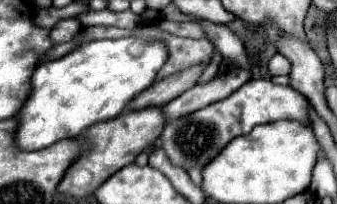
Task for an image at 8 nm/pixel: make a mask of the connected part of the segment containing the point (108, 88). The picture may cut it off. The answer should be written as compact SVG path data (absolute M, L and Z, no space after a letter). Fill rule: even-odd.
M122 37L82 43L60 59L40 63L32 75L32 93L18 113L18 147L24 151L46 149L66 137L78 137L98 121L118 117L136 95L154 83L166 59L166 43Z

